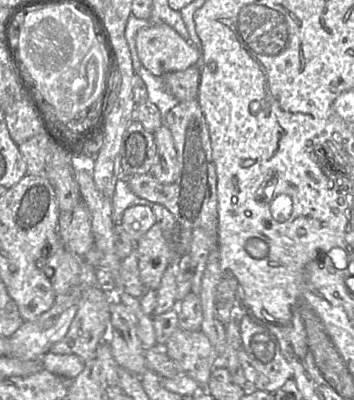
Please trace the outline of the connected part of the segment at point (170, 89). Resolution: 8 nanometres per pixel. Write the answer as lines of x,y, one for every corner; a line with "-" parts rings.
193,65
183,71
166,73
163,77
165,90
179,102
198,99
200,69

